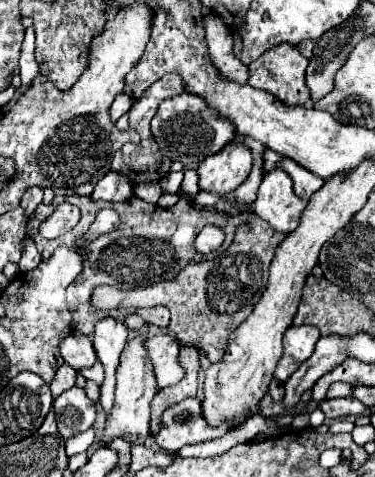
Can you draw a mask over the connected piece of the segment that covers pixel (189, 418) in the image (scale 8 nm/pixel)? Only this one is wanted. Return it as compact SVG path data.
M187 398L179 404L169 406L161 414L161 428L153 436L153 440L159 448L175 454L185 444L213 440L223 436L225 432L227 432L225 424L209 428L201 412L201 402L197 398Z

